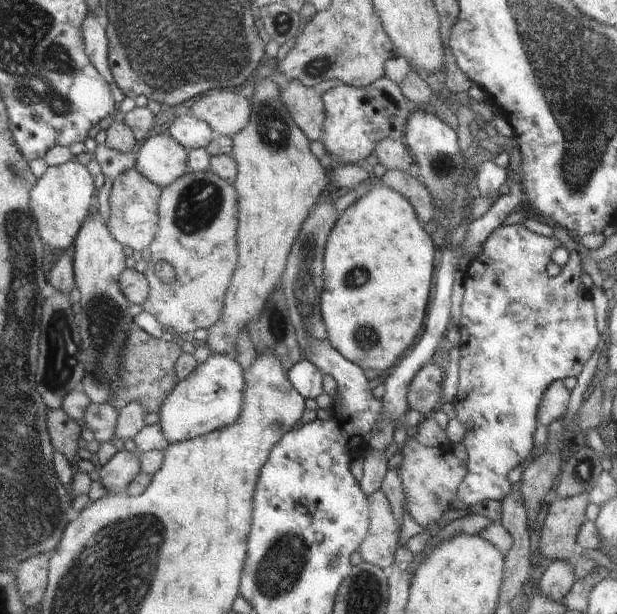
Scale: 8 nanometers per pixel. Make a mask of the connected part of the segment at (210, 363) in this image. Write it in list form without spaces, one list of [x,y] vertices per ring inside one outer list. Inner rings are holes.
[[[210,354],[203,363],[184,379],[161,405],[162,433],[169,443],[191,440],[206,433],[229,427],[240,419],[244,409],[245,379],[244,370],[228,354]]]

